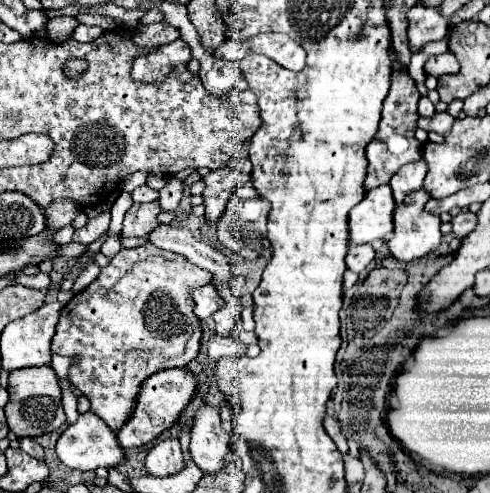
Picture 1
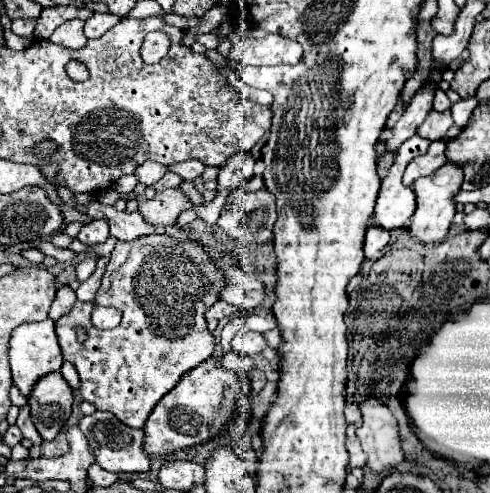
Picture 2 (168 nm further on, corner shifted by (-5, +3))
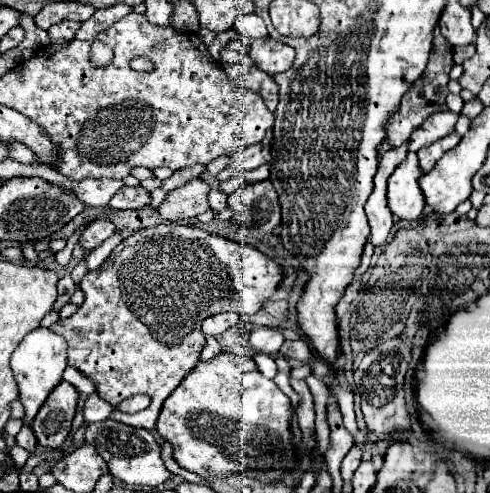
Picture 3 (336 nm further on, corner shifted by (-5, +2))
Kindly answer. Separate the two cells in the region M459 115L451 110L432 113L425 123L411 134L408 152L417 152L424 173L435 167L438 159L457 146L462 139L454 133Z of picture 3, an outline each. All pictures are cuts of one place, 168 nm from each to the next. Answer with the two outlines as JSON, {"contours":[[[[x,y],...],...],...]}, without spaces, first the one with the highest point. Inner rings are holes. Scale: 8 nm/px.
{"contours":[[[[451,110],[432,113],[425,123],[411,134],[408,142],[408,152],[416,152],[435,141],[454,133],[455,123],[459,115]]],[[[451,133],[435,141],[435,143],[431,143],[431,145],[427,145],[427,147],[416,151],[421,170],[423,170],[424,173],[431,171],[437,164],[438,159],[444,155],[444,153],[447,153],[447,151],[457,146],[460,139],[462,138],[459,137],[457,133]]]]}

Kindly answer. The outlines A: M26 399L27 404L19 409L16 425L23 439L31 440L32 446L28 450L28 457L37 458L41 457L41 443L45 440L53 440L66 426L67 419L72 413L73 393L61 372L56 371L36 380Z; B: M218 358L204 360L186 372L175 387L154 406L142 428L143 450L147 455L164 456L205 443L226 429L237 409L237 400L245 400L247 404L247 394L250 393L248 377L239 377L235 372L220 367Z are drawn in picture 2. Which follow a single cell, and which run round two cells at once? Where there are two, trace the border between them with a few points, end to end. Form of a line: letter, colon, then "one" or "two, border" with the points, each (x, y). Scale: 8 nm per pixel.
A: two, border (27, 405), (30, 420), (44, 440)
B: one

